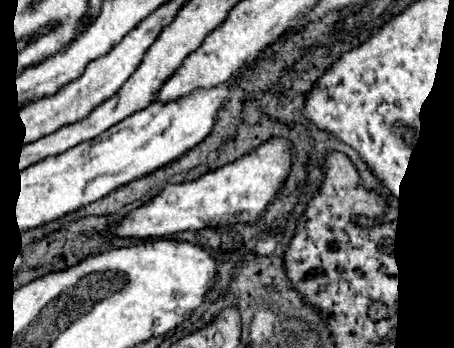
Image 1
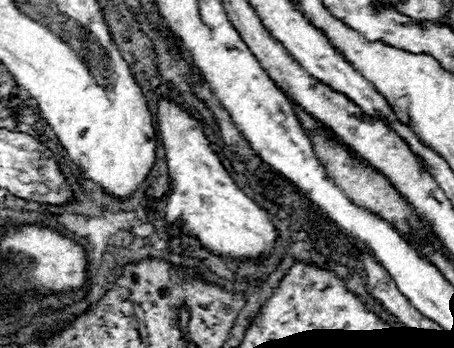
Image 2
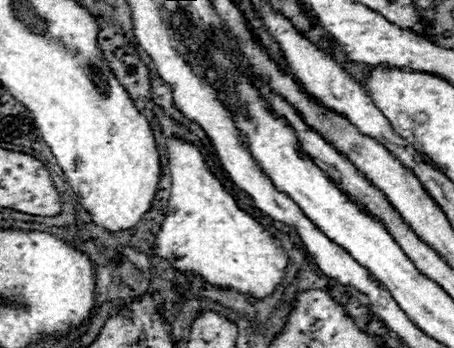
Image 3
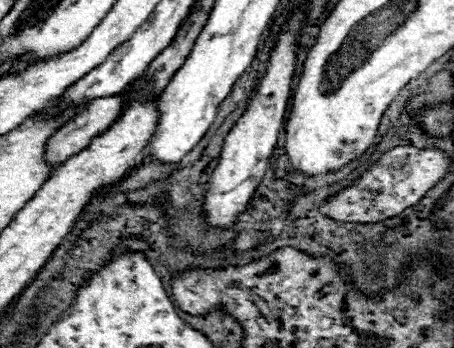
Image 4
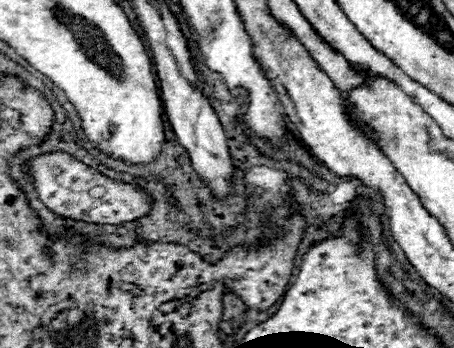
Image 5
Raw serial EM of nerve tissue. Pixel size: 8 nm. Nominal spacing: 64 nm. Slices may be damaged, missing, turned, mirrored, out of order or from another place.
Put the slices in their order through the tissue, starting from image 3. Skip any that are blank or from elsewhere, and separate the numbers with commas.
3, 2, 1, 4, 5

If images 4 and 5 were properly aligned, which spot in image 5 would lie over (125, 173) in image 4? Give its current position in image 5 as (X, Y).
(328, 173)

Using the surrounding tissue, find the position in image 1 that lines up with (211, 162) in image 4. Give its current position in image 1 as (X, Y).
(197, 171)

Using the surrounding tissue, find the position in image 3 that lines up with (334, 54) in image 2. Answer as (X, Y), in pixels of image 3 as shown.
(335, 71)

